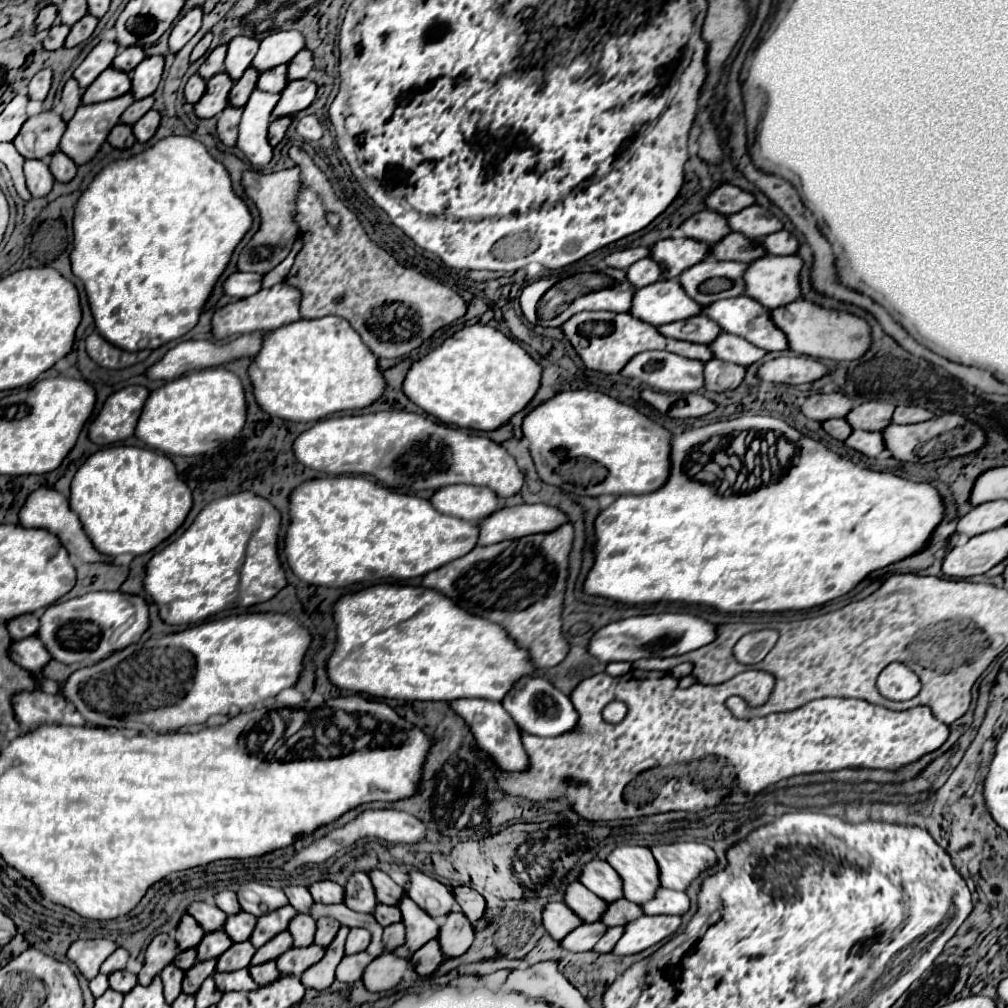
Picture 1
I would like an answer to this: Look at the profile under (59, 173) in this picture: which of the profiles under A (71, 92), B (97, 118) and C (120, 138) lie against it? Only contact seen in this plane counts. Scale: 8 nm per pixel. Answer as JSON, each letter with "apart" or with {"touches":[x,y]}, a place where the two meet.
{"A":"apart","B":{"touches":[68,156]},"C":"apart"}

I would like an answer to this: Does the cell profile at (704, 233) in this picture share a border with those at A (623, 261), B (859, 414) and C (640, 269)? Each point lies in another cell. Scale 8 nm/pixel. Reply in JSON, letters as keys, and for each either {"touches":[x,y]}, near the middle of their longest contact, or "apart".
{"A":"apart","B":"apart","C":"apart"}

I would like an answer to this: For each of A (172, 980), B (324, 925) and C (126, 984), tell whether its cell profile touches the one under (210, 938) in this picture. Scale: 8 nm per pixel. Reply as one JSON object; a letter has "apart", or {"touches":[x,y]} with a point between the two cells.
{"A":"apart","B":"apart","C":"apart"}

